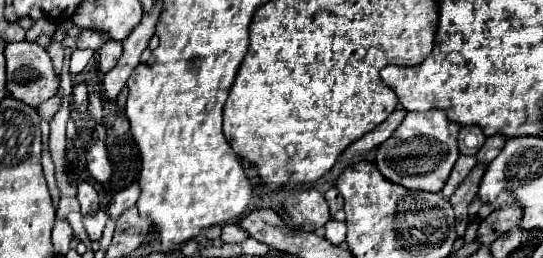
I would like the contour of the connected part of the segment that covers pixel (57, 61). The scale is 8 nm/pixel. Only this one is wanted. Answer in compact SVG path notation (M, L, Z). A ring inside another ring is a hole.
M51 42L51 44L47 46L47 52L49 52L55 68L61 70L61 64L63 64L63 44L61 44L61 42Z

